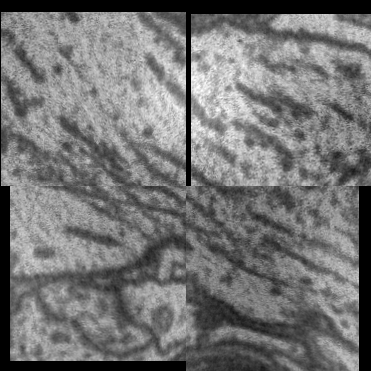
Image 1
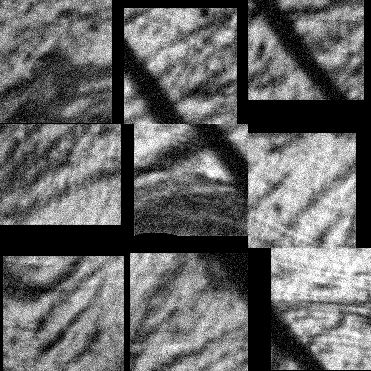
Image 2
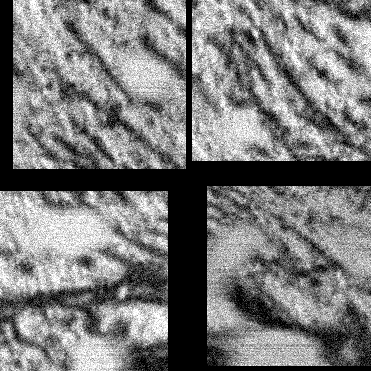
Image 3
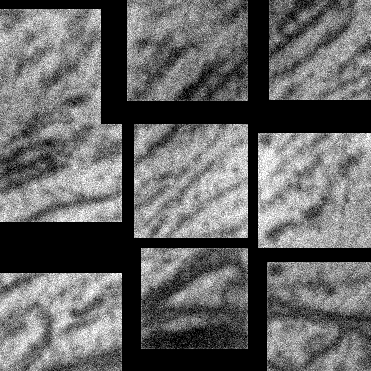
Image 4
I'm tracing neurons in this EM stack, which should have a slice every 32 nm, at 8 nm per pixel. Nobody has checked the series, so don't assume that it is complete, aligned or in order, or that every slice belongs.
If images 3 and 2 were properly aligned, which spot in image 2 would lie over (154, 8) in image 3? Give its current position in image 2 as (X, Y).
(88, 305)

